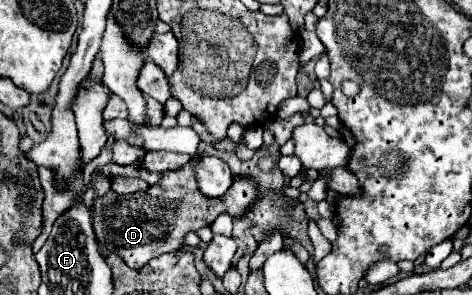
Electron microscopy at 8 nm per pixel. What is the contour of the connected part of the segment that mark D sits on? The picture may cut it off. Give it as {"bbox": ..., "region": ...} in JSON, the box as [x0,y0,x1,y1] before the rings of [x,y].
{"bbox":[89,158,257,268],"region":[[[193,158],[191,160],[193,164],[189,162],[181,170],[173,170],[173,172],[161,174],[159,184],[147,188],[145,192],[135,192],[135,194],[119,196],[117,192],[109,190],[107,194],[95,198],[89,210],[91,210],[91,216],[93,216],[93,230],[95,230],[95,238],[99,242],[101,254],[115,252],[115,254],[119,254],[123,258],[123,262],[129,268],[143,268],[151,258],[161,256],[163,252],[175,252],[175,250],[179,250],[181,248],[181,242],[183,242],[183,236],[187,232],[199,230],[203,226],[211,226],[211,222],[221,212],[229,212],[231,216],[239,216],[239,214],[247,212],[247,208],[257,200],[257,186],[251,180],[243,180],[243,178],[237,178],[231,184],[231,190],[225,192],[225,196],[221,196],[221,198],[207,198],[207,196],[203,196],[199,192],[197,184],[195,184],[195,174],[191,172],[191,168],[195,166],[195,160],[197,158]]]}

